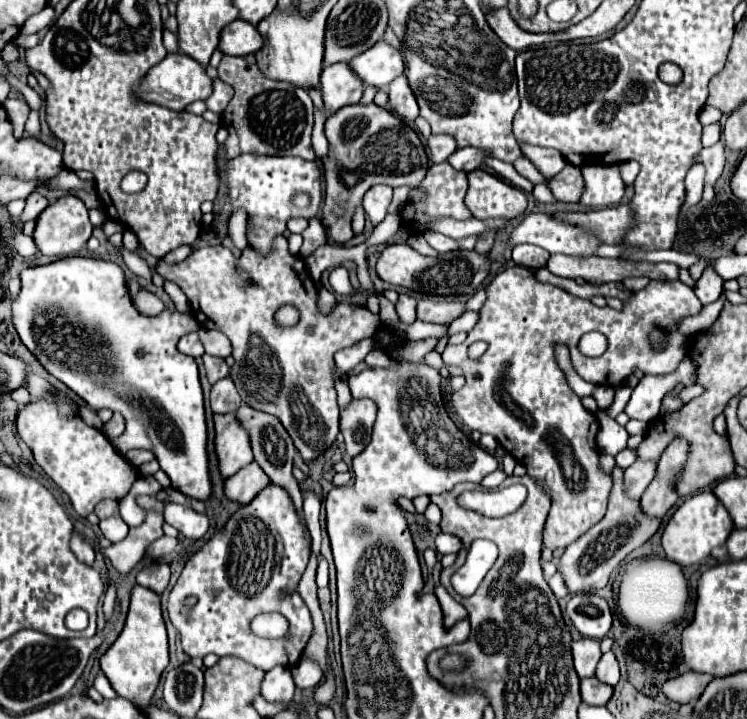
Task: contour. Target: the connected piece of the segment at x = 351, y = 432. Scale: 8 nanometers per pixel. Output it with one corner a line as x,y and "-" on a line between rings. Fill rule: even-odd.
358,399
348,405
340,415
340,431
344,435
344,453
348,457
360,455
370,441
372,425
376,419
376,403
370,399

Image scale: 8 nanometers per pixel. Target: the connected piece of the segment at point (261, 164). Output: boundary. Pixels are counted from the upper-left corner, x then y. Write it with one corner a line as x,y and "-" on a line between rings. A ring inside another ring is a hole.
242,153
226,163
228,175
228,197
232,209
246,209
248,225
246,225
246,239
256,253
268,257
272,253
272,243
276,235
286,233
286,223
292,217
312,219
320,213
322,205
322,171
316,161
306,161
300,157
272,157
272,155
256,155
256,153
-
306,191
312,197
310,209
296,209
290,199
294,193

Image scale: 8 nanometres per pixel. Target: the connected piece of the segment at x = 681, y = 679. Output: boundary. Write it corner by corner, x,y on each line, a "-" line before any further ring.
684,673
678,675
670,681
664,683
662,691
670,701
678,701
678,703
690,703
694,699
700,697
700,693
704,693
706,685
712,681
714,677
708,677
706,673

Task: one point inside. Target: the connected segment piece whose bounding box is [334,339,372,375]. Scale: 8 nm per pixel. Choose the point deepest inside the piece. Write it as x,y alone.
347,359

